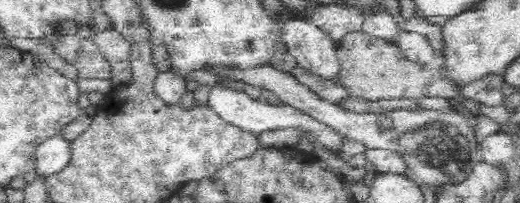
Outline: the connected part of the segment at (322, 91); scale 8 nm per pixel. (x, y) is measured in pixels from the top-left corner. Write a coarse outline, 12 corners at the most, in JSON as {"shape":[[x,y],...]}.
{"shape":[[300,66],[290,75],[317,96],[340,106],[349,91]]}

